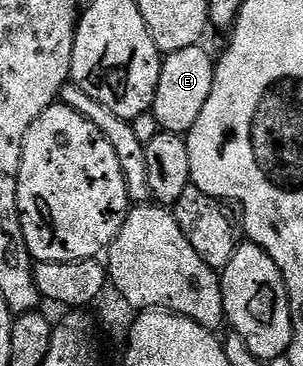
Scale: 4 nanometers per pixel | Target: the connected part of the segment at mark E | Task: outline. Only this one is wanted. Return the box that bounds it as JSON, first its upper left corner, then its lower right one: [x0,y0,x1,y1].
[152,44,216,135]

